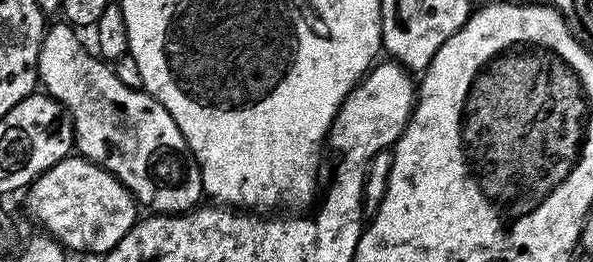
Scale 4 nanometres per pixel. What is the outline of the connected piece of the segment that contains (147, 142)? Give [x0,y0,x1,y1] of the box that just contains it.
[36,21,203,215]

